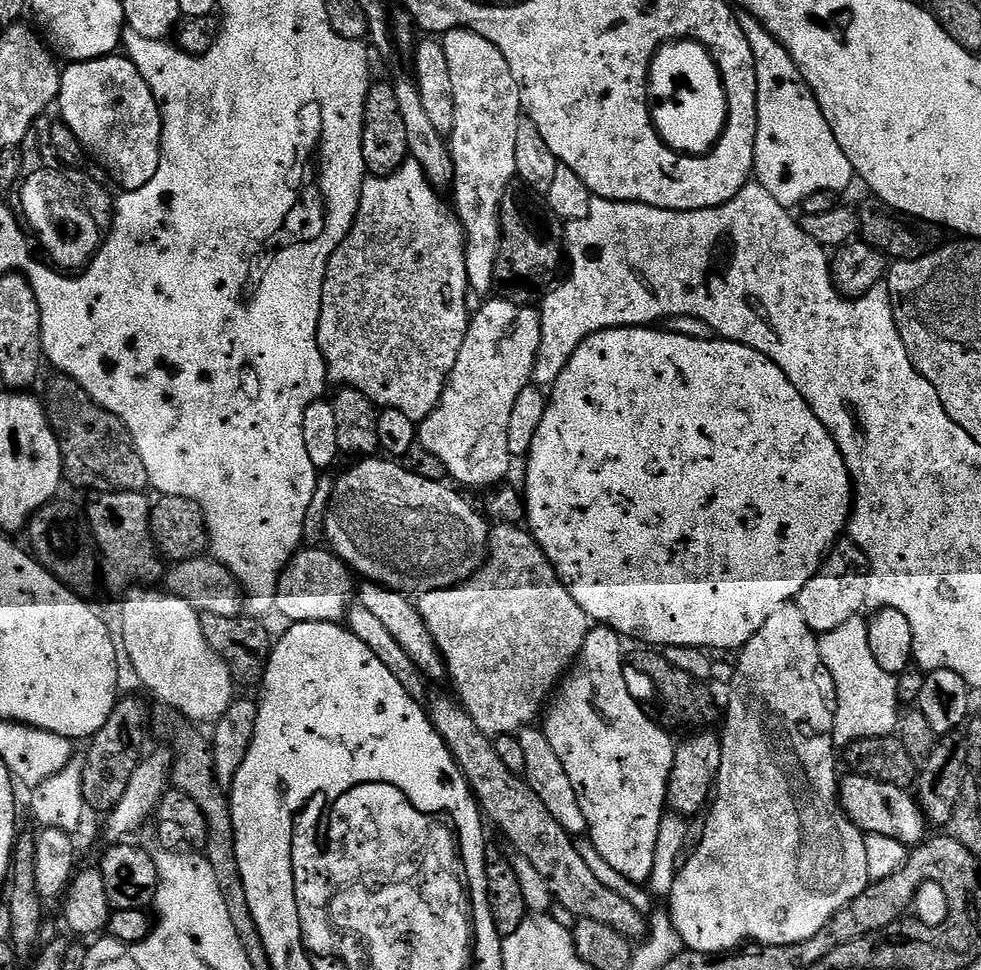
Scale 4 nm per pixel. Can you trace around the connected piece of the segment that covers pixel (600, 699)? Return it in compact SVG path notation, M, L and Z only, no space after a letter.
M607 626L589 627L588 637L582 646L576 663L572 665L570 671L563 677L562 683L559 685L558 691L555 693L554 699L551 701L550 707L547 709L546 715L543 717L542 729L549 739L550 746L554 748L554 754L561 759L561 764L565 768L566 774L569 775L570 782L576 791L578 802L581 804L582 813L586 816L588 823L587 839L592 839L592 844L596 847L596 852L617 872L620 876L625 876L628 880L633 880L636 884L647 885L651 878L652 871L655 866L655 850L658 846L658 834L660 824L666 817L666 805L668 802L668 780L671 778L672 768L675 766L675 756L677 745L672 744L672 740L640 709L638 701L632 697L632 692L628 689L628 680L624 677L624 656L620 653L620 643L622 637L619 632Z

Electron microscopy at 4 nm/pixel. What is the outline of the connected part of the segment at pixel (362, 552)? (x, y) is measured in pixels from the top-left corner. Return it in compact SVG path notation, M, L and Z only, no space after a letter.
M364 458L341 480L335 481L324 530L331 551L349 569L361 572L369 581L383 582L387 587L406 594L433 592L465 583L482 567L488 554L487 524L458 493L436 480L427 480L392 458Z

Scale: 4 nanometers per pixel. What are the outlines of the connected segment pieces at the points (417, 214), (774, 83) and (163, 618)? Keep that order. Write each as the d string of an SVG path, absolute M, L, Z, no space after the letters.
M409 158L391 174L372 174L365 179L364 189L360 195L360 213L352 223L348 236L336 247L328 263L322 286L322 302L320 303L320 321L316 341L324 360L328 363L328 374L333 381L341 380L341 385L356 388L366 398L370 398L377 406L387 406L394 410L402 410L411 420L425 420L436 409L448 376L452 373L454 362L462 350L462 342L468 333L470 323L470 308L468 312L468 296L470 289L466 276L464 261L464 233L459 219L446 201L440 199L441 193L433 187L422 166Z
M745 11L739 13L740 25L746 34L746 38L750 42L750 50L756 55L756 75L754 77L754 87L756 89L756 131L754 133L754 176L759 184L766 186L766 190L770 190L770 194L774 194L774 198L778 198L778 202L784 205L785 208L792 210L803 205L806 198L810 198L810 194L818 194L819 192L835 192L843 193L843 188L848 188L854 181L854 173L850 158L846 158L846 154L842 150L842 146L838 146L838 142L834 138L834 134L830 130L830 126L826 122L826 118L822 114L822 110L816 101L816 95L812 93L811 88L805 84L800 69L797 68L794 58L790 58L787 50L776 41L773 36L751 14Z
M140 590L129 591L123 597L120 628L124 631L123 651L128 651L137 678L158 699L165 700L171 711L179 712L189 721L218 721L237 699L237 685L226 662L210 646L202 630L201 613L167 590L136 591Z

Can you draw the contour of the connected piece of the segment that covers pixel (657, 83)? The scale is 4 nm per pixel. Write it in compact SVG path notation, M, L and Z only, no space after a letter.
M684 44L666 48L656 62L654 70L654 88L652 94L658 94L660 104L656 110L658 124L664 132L664 136L678 148L686 150L702 150L706 144L712 143L720 129L721 122L725 121L723 97L720 97L720 84L716 84L716 72L712 72L712 64L708 64L708 56L696 48L696 44Z

